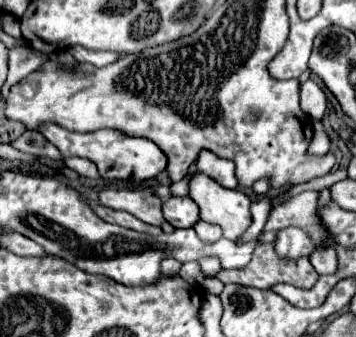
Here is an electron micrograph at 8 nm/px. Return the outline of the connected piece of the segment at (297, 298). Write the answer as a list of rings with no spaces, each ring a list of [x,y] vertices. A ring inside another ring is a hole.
[[[330,275],[330,277],[320,277],[320,281],[312,287],[312,289],[298,289],[298,287],[292,287],[292,285],[286,285],[286,283],[280,283],[280,285],[274,285],[272,291],[276,291],[278,295],[282,295],[288,303],[292,303],[294,307],[304,307],[304,309],[310,309],[310,307],[320,307],[328,295],[328,291],[338,283],[338,275]]]

